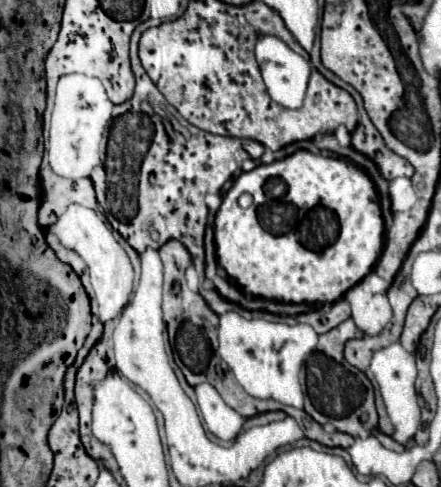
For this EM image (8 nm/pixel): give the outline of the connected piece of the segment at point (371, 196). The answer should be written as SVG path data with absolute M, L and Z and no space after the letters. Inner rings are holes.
M298 150L298 152L294 152L294 154L290 154L282 160L276 160L272 164L260 164L250 172L242 172L234 180L234 186L226 192L226 196L222 200L222 206L216 214L214 238L216 238L216 254L218 254L220 266L246 292L250 292L254 296L260 296L260 298L270 298L270 300L276 300L276 302L334 302L340 296L344 296L348 292L348 288L358 284L372 270L372 266L378 260L378 256L382 252L382 246L384 246L384 220L382 220L380 204L378 204L376 186L374 186L372 178L362 168L358 168L356 164L352 164L344 158L322 156L322 154L312 154L308 150ZM244 192L250 192L254 196L254 204L250 208L240 208L238 206L238 198Z

